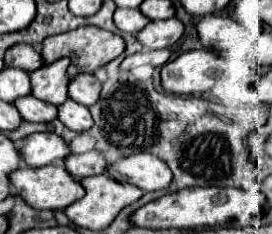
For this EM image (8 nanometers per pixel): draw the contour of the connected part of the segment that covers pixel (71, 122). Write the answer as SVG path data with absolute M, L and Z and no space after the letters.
M69 99L57 109L59 109L59 121L63 121L69 129L83 133L89 131L89 127L93 127L93 117L89 115L89 107L83 107L73 99Z

